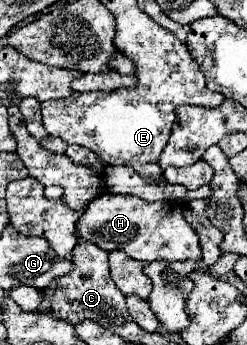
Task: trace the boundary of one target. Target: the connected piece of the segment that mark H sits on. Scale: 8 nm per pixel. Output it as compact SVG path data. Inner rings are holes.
M103 194L95 198L77 222L77 236L95 242L107 252L119 248L127 256L141 262L175 262L193 260L201 262L201 248L197 234L185 222L181 206L177 202L145 202L137 196L113 196Z

